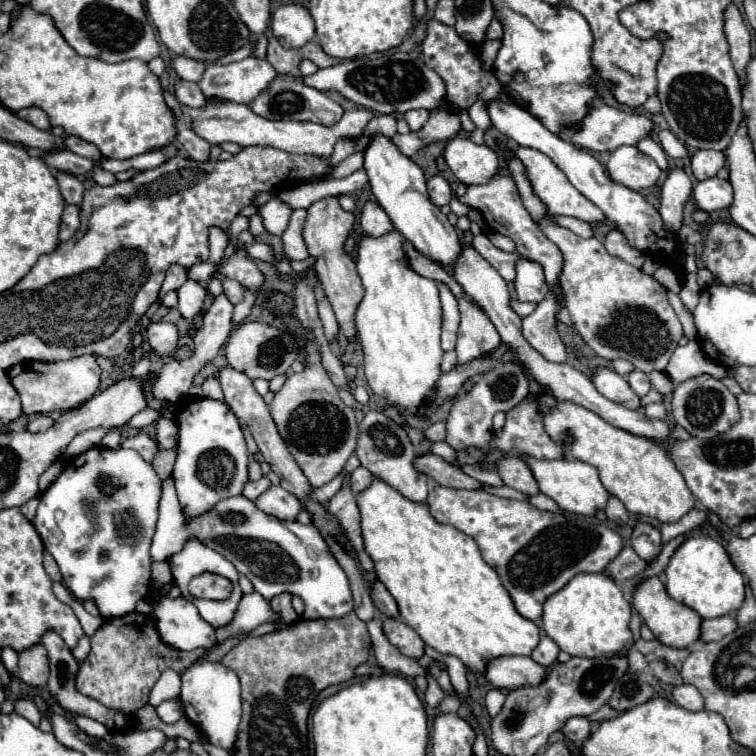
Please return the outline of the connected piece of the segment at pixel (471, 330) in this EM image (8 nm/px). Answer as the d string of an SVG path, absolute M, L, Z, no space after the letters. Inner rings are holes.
M460 298L460 328L456 342L458 364L468 364L474 358L482 358L500 344L500 334L496 332L490 318L470 300Z

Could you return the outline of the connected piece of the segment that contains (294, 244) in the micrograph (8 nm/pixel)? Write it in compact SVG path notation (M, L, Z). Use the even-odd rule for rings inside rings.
M294 210L292 218L290 218L290 224L288 224L286 232L282 234L284 250L286 250L290 260L304 260L304 258L308 258L308 250L306 250L306 244L302 240L306 214L308 214L306 210Z

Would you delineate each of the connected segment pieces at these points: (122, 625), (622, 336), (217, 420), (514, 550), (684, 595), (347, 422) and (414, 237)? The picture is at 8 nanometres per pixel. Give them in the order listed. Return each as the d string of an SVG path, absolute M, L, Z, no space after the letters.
M130 612L122 618L110 618L98 628L96 640L92 638L92 652L80 664L76 686L82 694L102 702L108 708L134 714L148 702L148 692L164 670L176 670L182 674L206 652L206 648L192 652L174 650L160 640L156 622L150 616Z
M510 158L508 166L522 194L526 210L534 216L534 220L540 222L544 234L562 250L564 274L560 274L560 286L564 290L572 324L584 338L584 342L606 360L630 360L638 370L646 374L652 370L664 370L674 348L678 346L678 340L682 338L682 326L666 298L666 288L652 276L644 274L640 268L634 268L628 262L610 256L600 240L584 240L574 232L546 220L546 208L538 200L538 196L534 196L522 162Z
M188 400L178 412L178 460L174 466L174 484L186 520L210 512L220 500L242 494L248 482L248 450L244 434L232 410L218 400Z
M438 486L434 492L430 492L428 504L430 504L432 516L438 522L450 524L456 530L462 530L464 534L472 536L478 542L482 558L498 572L518 614L522 614L524 618L528 618L532 622L540 620L542 604L548 596L556 594L580 572L602 572L604 566L612 558L616 558L622 550L622 536L604 524L596 526L594 522L586 522L588 518L576 516L576 514L568 516L568 514L560 514L560 512L542 512L542 510L530 506L528 502L498 498L484 490L456 490L456 488Z
M694 534L688 536L670 558L666 568L666 590L674 600L696 610L702 618L718 618L742 606L746 586L744 576L734 568L724 546L710 536Z
M310 340L306 342L306 354L306 370L294 374L292 382L286 382L284 388L274 396L270 414L278 426L282 440L286 442L290 454L294 456L310 484L314 488L320 488L336 474L340 474L346 460L356 450L358 424L354 408L346 406L340 400L338 388L330 382L326 370L320 364L318 348Z
M374 136L366 148L364 170L370 178L372 194L378 204L390 216L394 228L420 252L426 254L432 262L438 262L442 268L452 270L462 254L462 244L456 228L440 212L440 208L430 200L426 190L426 178L416 162L406 158L386 136Z

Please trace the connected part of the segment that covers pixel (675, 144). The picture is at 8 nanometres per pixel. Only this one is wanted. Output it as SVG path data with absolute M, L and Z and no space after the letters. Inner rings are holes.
M658 130L656 138L658 138L658 142L668 158L686 158L688 156L684 144L670 130Z

